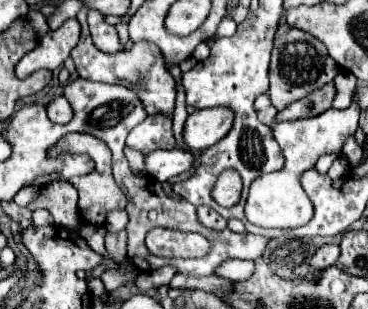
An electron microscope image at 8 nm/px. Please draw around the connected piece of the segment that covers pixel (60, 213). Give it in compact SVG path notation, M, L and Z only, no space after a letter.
M54 181L48 187L42 187L38 197L28 205L30 211L46 209L54 217L58 227L74 229L80 221L78 217L78 191L68 181Z

